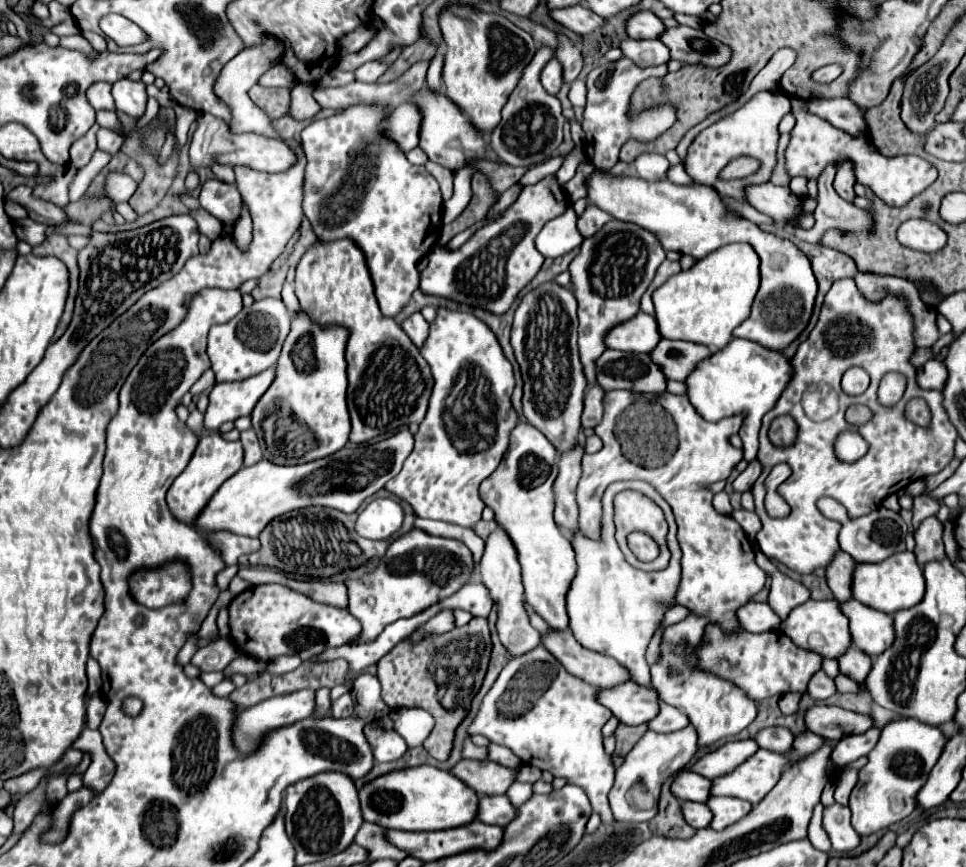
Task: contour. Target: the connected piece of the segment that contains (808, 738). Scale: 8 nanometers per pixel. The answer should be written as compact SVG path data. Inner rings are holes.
M805 731L805 735L799 735L799 737L795 739L793 751L787 755L787 757L789 757L789 761L793 763L793 761L797 761L797 759L805 757L807 753L813 753L815 749L819 749L819 747L821 747L821 743L823 743L823 741L825 741L823 737L819 737L819 735L815 735L815 733L811 733L811 731Z

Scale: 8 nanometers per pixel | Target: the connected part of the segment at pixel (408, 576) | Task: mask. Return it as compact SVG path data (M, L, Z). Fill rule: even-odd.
M413 529L407 535L399 537L397 541L393 541L387 549L387 555L379 561L377 571L373 571L371 575L357 579L357 581L347 581L347 589L349 589L349 613L361 623L361 635L355 641L357 643L369 643L373 639L377 639L377 635L393 621L401 619L401 617L413 617L425 609L429 609L431 605L441 603L441 599L451 597L453 593L457 593L463 585L467 585L467 581L471 579L471 571L475 571L475 559L473 553L469 551L469 547L457 539L445 539L445 537L435 537L429 535L423 529Z

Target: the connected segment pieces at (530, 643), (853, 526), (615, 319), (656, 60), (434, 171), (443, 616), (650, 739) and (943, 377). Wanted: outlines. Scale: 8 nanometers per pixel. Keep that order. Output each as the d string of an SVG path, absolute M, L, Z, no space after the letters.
M497 527L485 541L485 553L479 563L479 573L481 573L481 583L489 589L499 611L497 631L503 645L515 657L535 649L541 643L541 635L531 627L529 615L525 609L525 589L521 583L521 565L517 563L517 549L513 547L513 541L509 539L509 535L501 531L501 527Z
M822 497L817 501L817 507L820 512L831 519L837 520L842 524L841 533L839 533L839 547L849 553L853 559L859 563L881 563L887 557L907 551L905 547L905 537L907 537L907 525L903 517L891 509L877 507L869 515L850 519L845 507L836 500L829 497Z
M611 219L605 227L601 227L601 231L597 231L597 235L585 239L581 251L571 261L569 273L573 293L579 303L579 355L589 385L597 381L595 365L599 355L607 351L605 331L637 315L641 295L647 291L657 267L663 261L665 251L651 231L619 219Z
M625 39L621 43L621 51L625 53L625 57L635 61L639 67L661 65L669 61L669 49L659 39L645 39L645 41Z
M427 161L427 163L425 163L425 169L439 181L443 199L447 201L447 199L453 195L453 171L449 171L449 169L433 163L433 161Z
M445 609L445 611L439 611L435 617L431 617L425 625L421 625L421 627L417 629L417 633L413 635L413 639L419 641L419 639L421 639L423 635L427 635L427 633L437 633L437 635L441 635L441 633L451 631L453 627L455 627L453 609Z
M691 725L675 733L655 733L645 731L637 745L627 753L625 763L615 771L613 791L609 791L609 803L613 817L621 823L643 823L657 815L657 803L661 787L667 779L677 775L697 751L697 733Z
M939 359L927 361L927 363L919 369L919 373L917 373L917 383L919 383L919 387L923 387L923 389L943 391L945 381L947 381L947 369L945 369L945 365L943 365Z

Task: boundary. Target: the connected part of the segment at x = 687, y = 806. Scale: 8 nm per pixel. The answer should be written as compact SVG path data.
M683 801L683 815L687 823L691 823L695 829L709 827L713 815L705 803L693 803L693 801Z

